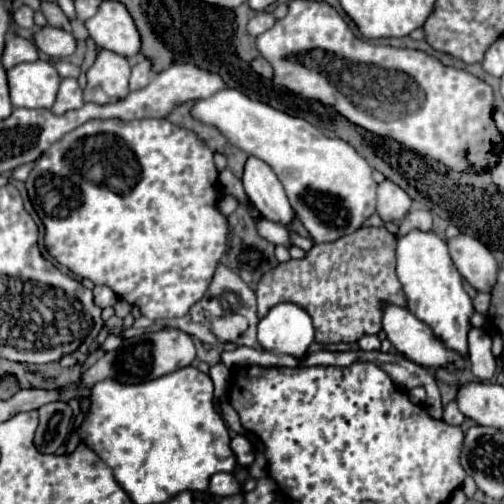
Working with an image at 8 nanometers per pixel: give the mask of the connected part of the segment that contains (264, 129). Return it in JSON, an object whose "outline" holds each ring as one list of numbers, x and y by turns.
{"outline":[[233,88,219,90,211,98,199,100,193,108,193,116,205,124,217,126,231,144,273,168,297,220,305,226,315,244,335,242,341,236,353,234,375,214,377,182,373,180,373,168,345,140,327,138,307,120,251,100]]}

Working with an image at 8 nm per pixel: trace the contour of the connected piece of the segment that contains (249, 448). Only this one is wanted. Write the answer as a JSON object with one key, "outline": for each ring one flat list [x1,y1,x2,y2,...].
{"outline":[[237,434,237,436,231,440,231,450,233,450,235,458,237,458,237,464,249,466,249,464,253,462,253,444,251,444,245,436]]}

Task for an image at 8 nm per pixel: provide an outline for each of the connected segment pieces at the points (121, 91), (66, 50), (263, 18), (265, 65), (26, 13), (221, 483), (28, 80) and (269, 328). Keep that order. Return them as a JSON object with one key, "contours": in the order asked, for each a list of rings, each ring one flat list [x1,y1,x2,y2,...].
{"contours":[[[99,50,93,66,87,70,85,102,109,104,129,94,131,66,125,56,111,50]],[[45,26,33,34,37,48,49,58,65,58,75,52,75,38,51,26]],[[261,12,261,14,257,14,257,16,253,16,253,18,249,20,247,30,249,30,251,36,259,36,259,34,263,34,265,30,269,30,273,24,275,24,275,16,269,14,269,12]],[[265,58,251,60,251,68,253,68,259,76,263,76,263,78,271,78,271,76,273,76,273,68,271,68,271,64,269,64]],[[21,6,15,14,13,14,13,20,19,28,33,28,35,22,33,22,33,10,29,6]],[[217,472,209,478,209,492,215,496,231,496,235,492,243,492,243,488,229,472]],[[47,60,17,64,7,72,11,104,23,108,51,108,59,88,59,74]],[[293,302,273,306,269,314,259,320,257,334,263,350,293,356,305,356,309,344,315,340,313,320]]]}

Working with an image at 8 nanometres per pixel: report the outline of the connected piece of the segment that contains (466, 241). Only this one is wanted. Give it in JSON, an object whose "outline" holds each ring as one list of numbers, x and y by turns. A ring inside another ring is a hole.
{"outline":[[465,234,451,238,447,242,449,254,463,280,467,280,475,292,491,292,499,272,499,266,491,250,477,238,469,238]]}

